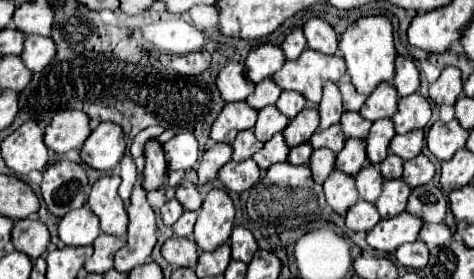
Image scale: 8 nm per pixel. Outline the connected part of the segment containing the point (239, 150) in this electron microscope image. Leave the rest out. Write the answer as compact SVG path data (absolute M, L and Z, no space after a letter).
M251 129L241 131L233 143L233 161L245 161L253 157L253 153L257 153L261 147L263 143L253 135Z

